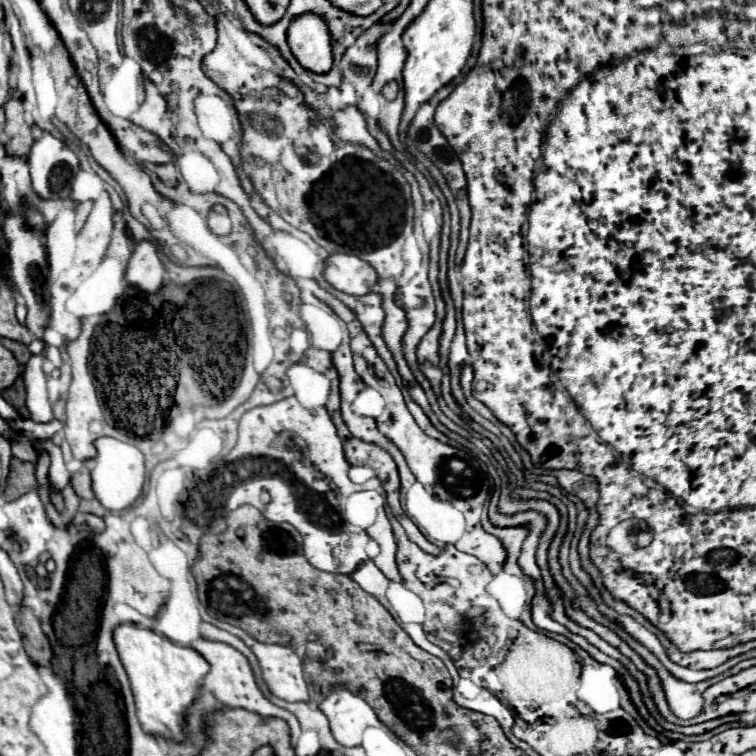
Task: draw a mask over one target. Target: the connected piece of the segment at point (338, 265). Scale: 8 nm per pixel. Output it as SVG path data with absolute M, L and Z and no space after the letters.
M332 254L326 262L324 278L340 292L366 296L378 282L376 270L354 254Z

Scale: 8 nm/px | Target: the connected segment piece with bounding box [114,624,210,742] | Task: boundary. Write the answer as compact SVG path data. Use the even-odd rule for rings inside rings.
M136 624L118 626L114 630L114 644L128 672L136 700L138 720L144 732L156 738L184 742L186 710L200 696L202 678L210 670L208 662L196 650L172 644L164 636L158 636L152 630L142 630Z

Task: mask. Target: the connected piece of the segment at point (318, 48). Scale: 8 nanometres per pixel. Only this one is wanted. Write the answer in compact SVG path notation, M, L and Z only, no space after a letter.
M320 14L296 16L288 26L288 44L304 68L316 74L326 74L332 68L330 30Z

